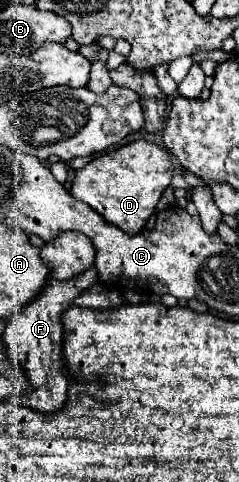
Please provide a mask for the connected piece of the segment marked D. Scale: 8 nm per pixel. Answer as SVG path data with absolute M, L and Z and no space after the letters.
M146 140L130 142L122 148L96 156L82 170L76 170L70 194L92 206L104 220L118 226L126 234L138 234L156 210L162 192L170 186L174 166L170 154Z

